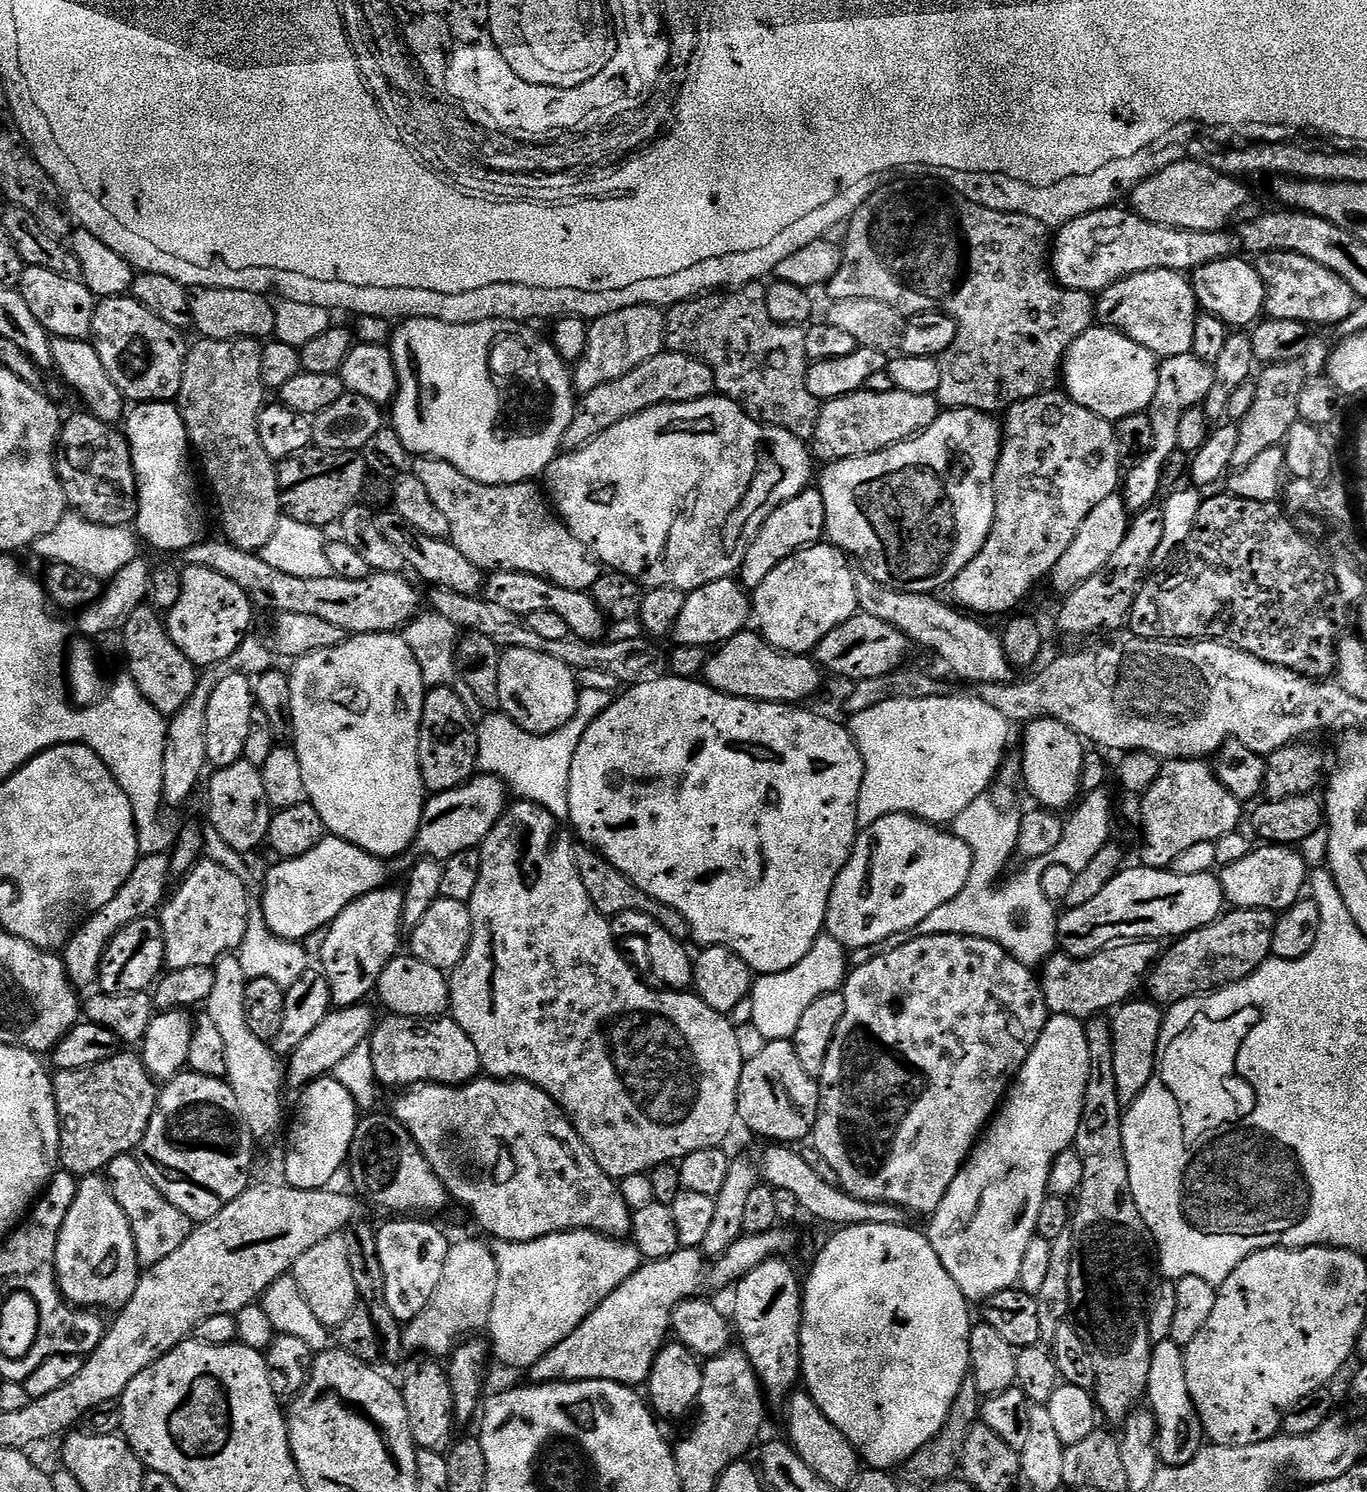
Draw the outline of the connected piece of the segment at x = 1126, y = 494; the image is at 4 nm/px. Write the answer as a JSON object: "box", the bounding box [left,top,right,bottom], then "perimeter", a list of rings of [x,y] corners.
{"box":[1122,352,1216,513],"perimeter":[[[1187,352],[1177,356],[1166,356],[1160,360],[1158,370],[1158,390],[1154,402],[1147,410],[1150,422],[1154,426],[1155,442],[1141,460],[1135,461],[1127,469],[1122,480],[1122,495],[1129,513],[1144,512],[1157,503],[1156,495],[1160,492],[1160,483],[1164,480],[1164,467],[1168,459],[1178,452],[1178,422],[1186,410],[1203,405],[1210,386],[1216,384],[1216,370],[1213,365],[1202,362],[1195,354]]]}

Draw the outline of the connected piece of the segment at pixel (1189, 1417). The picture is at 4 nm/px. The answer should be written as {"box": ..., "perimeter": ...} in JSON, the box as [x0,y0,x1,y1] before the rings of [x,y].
{"box":[1145,1339,1206,1468],"perimeter":[[[1166,1339],[1153,1347],[1145,1393],[1148,1408],[1152,1411],[1156,1422],[1155,1446],[1159,1463],[1165,1468],[1172,1468],[1168,1452],[1176,1448],[1176,1452],[1180,1452],[1180,1466],[1186,1466],[1186,1462],[1193,1460],[1200,1452],[1206,1437],[1204,1429],[1200,1427],[1200,1419],[1196,1417],[1191,1407],[1191,1400],[1186,1390],[1184,1353],[1172,1339]]]}

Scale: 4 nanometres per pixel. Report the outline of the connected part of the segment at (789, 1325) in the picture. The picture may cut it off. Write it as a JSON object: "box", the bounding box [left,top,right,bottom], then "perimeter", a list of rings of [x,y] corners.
{"box":[730,1258,802,1401],"perimeter":[[[773,1258],[762,1262],[754,1270],[750,1270],[735,1285],[736,1305],[730,1311],[734,1321],[734,1332],[740,1335],[742,1351],[752,1363],[756,1371],[756,1378],[761,1389],[772,1400],[783,1401],[792,1395],[794,1389],[802,1380],[802,1359],[800,1360],[800,1348],[802,1349],[802,1337],[800,1326],[802,1323],[802,1284],[796,1281],[796,1272],[787,1264],[787,1259]]]}

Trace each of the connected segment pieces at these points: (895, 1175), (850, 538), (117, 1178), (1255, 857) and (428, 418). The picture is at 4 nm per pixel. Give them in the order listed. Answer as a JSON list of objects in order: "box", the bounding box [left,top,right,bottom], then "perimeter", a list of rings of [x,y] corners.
[{"box":[810,936,1050,1214],"perimeter":[[[930,936],[918,938],[899,946],[898,950],[891,950],[890,953],[853,967],[845,979],[842,991],[846,1014],[842,1014],[842,1022],[838,1022],[838,1030],[834,1030],[834,1042],[830,1042],[826,1066],[822,1066],[822,1074],[818,1077],[820,1105],[812,1127],[810,1144],[816,1147],[817,1154],[832,1167],[839,1187],[849,1196],[875,1204],[894,1204],[905,1213],[931,1214],[936,1211],[942,1198],[946,1198],[950,1182],[954,1182],[960,1167],[968,1161],[1050,1018],[1037,973],[1022,961],[1016,960],[996,941],[980,937]]]},{"box":[818,408,1002,593],"perimeter":[[[949,408],[941,411],[938,419],[924,432],[919,432],[911,440],[903,440],[893,448],[883,448],[881,452],[871,452],[865,456],[851,456],[845,460],[833,460],[820,476],[818,487],[822,502],[826,502],[826,522],[824,531],[827,539],[849,557],[860,559],[859,567],[870,574],[882,586],[897,588],[899,592],[939,593],[939,588],[947,589],[956,575],[982,550],[992,532],[992,523],[996,517],[996,462],[1000,457],[1002,428],[995,415],[979,412],[973,408]]]},{"box":[106,1154,194,1270],"perimeter":[[[129,1154],[111,1160],[106,1169],[106,1179],[112,1186],[112,1193],[118,1206],[122,1206],[130,1222],[141,1269],[147,1270],[162,1262],[162,1258],[174,1254],[174,1250],[178,1250],[178,1246],[182,1246],[182,1242],[190,1238],[194,1220],[178,1210],[172,1201],[168,1201],[159,1192],[149,1173],[135,1160],[136,1158],[135,1155]]]},{"box":[1219,844,1310,914],"perimeter":[[[1264,844],[1253,847],[1246,858],[1238,858],[1238,862],[1225,864],[1219,869],[1220,885],[1224,891],[1225,901],[1233,909],[1257,908],[1263,912],[1283,914],[1296,905],[1301,899],[1306,881],[1310,876],[1310,868],[1295,847],[1283,844]]]},{"box":[390,316,578,484],"perimeter":[[[413,316],[395,325],[390,347],[396,367],[396,399],[390,405],[390,424],[395,428],[398,438],[402,438],[402,446],[406,446],[409,454],[413,457],[442,458],[458,466],[458,470],[462,470],[466,478],[474,478],[474,482],[483,484],[523,484],[535,481],[535,476],[543,477],[547,473],[552,461],[561,451],[564,435],[574,418],[578,400],[574,395],[569,365],[557,354],[556,345],[545,337],[544,341],[532,328],[535,327],[518,320],[478,320],[469,324],[451,324],[425,316]]]}]

